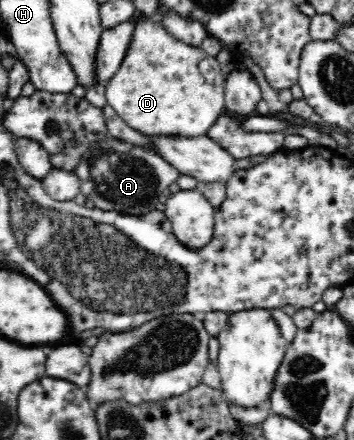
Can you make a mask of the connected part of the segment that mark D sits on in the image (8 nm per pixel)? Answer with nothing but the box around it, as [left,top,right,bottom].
[104,16,226,137]

